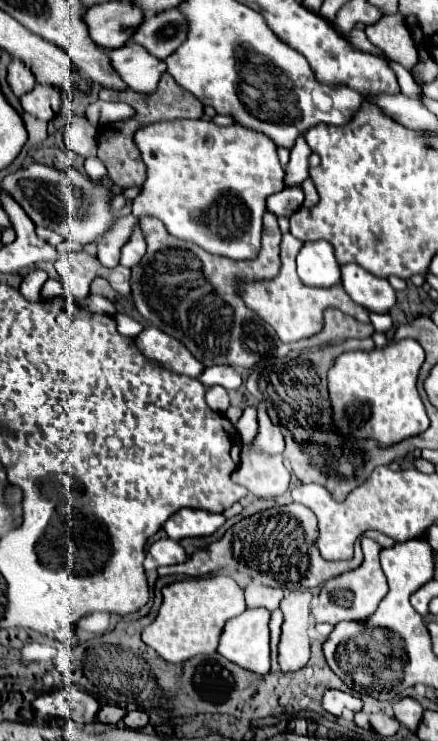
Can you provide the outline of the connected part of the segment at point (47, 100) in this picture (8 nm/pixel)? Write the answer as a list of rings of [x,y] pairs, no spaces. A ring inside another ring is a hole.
[[[36,84],[30,92],[26,92],[20,102],[26,112],[40,120],[52,120],[60,108],[62,108],[64,88],[60,86],[48,86],[48,84]]]

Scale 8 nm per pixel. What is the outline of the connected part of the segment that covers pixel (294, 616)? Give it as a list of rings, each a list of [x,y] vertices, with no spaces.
[[[290,592],[282,598],[280,608],[284,612],[282,636],[278,644],[278,662],[282,672],[300,670],[306,666],[310,658],[310,642],[308,642],[308,620],[310,620],[310,600],[312,594],[306,592]]]

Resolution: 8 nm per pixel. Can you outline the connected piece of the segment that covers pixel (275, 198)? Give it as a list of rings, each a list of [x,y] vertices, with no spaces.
[[[302,186],[284,188],[268,198],[268,210],[276,212],[276,216],[290,216],[296,208],[300,208],[304,202]]]

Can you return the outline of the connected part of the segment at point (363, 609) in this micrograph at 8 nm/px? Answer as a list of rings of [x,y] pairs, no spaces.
[[[364,538],[362,548],[364,548],[364,562],[356,570],[344,572],[322,584],[316,604],[312,604],[312,616],[316,618],[316,622],[328,622],[328,624],[338,624],[342,620],[362,622],[370,614],[376,612],[380,600],[386,596],[386,592],[388,592],[386,576],[380,568],[380,560],[378,560],[382,546],[372,538]]]

